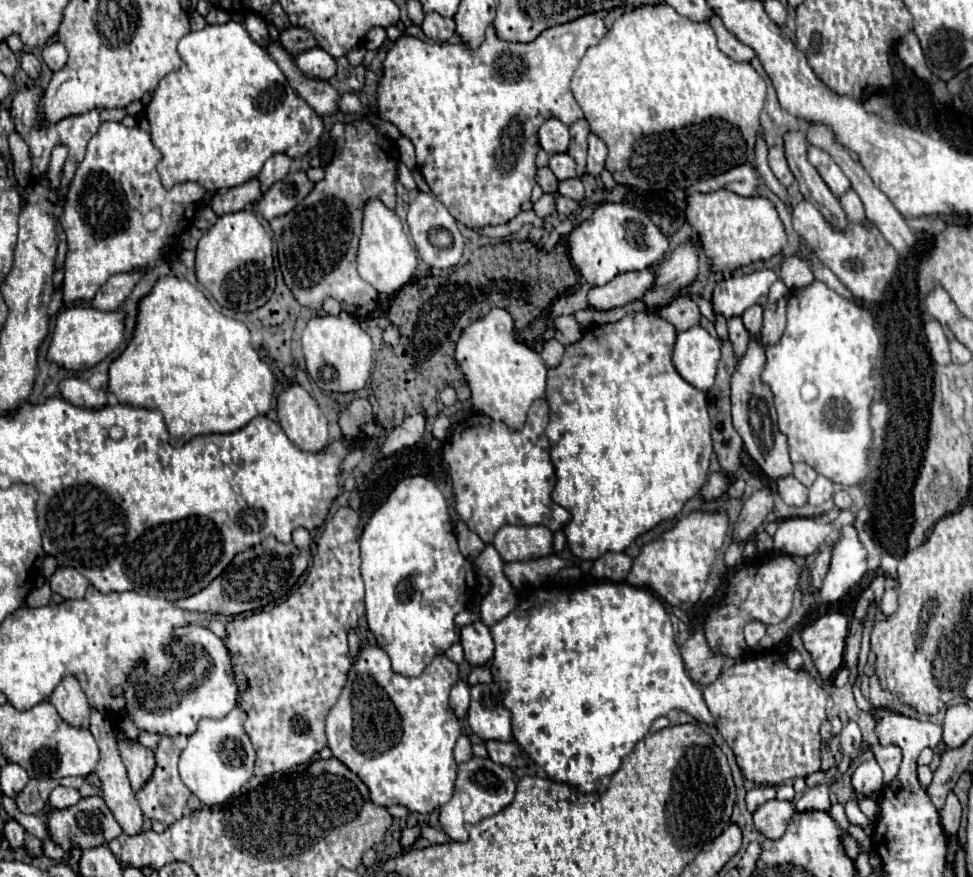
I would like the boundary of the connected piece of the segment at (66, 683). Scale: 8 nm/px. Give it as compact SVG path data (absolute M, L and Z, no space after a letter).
M65 676L49 700L63 720L73 726L89 726L89 704L77 676Z

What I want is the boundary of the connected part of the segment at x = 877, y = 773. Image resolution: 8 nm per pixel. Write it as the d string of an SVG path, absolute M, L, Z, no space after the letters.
M875 758L865 760L859 764L851 774L851 786L855 792L871 794L875 790L881 790L881 766Z

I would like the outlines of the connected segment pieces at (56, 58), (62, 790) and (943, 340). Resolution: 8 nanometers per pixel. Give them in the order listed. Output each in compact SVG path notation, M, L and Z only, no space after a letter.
M51 42L51 44L45 44L43 46L43 62L53 70L61 70L67 62L67 50L61 42Z
M57 786L51 796L49 796L49 806L51 808L69 808L73 804L79 802L79 792L75 788L65 788L65 786Z
M927 320L925 322L925 336L927 336L927 346L931 352L931 358L937 364L949 364L949 340L943 332L943 326L937 320Z

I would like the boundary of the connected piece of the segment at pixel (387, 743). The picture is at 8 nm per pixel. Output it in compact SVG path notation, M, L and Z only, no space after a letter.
M365 644L361 646L361 652L357 656L357 660L353 662L353 668L349 672L349 680L339 696L339 700L335 702L335 706L331 708L331 712L327 714L327 740L329 740L329 748L333 752L335 758L339 758L349 770L353 770L363 782L365 786L369 788L369 794L371 794L371 800L379 806L393 806L393 804L401 804L413 812L419 812L419 814L429 814L431 810L439 808L441 804L449 802L449 798L453 796L453 788L455 788L455 776L457 776L457 764L453 760L453 746L455 746L455 740L459 738L461 734L461 726L455 718L455 714L451 712L449 708L449 690L453 688L453 684L459 680L459 668L457 664L453 664L445 654L439 654L433 658L433 662L423 670L421 676L417 678L409 678L409 676L401 676L401 674L395 674L391 670L391 660L389 656L377 646L377 644Z

